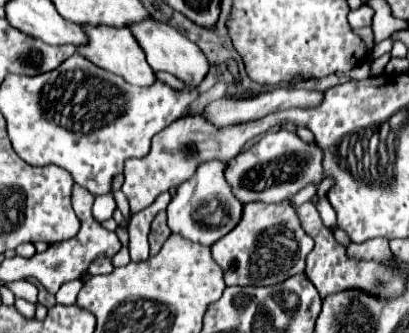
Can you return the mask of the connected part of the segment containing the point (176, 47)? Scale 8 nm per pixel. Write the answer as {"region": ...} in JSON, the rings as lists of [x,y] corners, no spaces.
{"region":[[[149,17],[149,19],[141,21],[141,23],[129,25],[129,31],[137,39],[137,43],[141,45],[141,49],[143,49],[143,53],[145,53],[147,63],[151,65],[151,69],[157,69],[157,71],[161,69],[161,71],[173,73],[189,89],[193,89],[195,85],[199,85],[203,81],[203,77],[207,75],[209,63],[207,63],[205,55],[201,53],[201,49],[195,43],[191,43],[187,37],[183,37],[177,29],[173,29],[169,23],[161,23],[157,19]]]}

